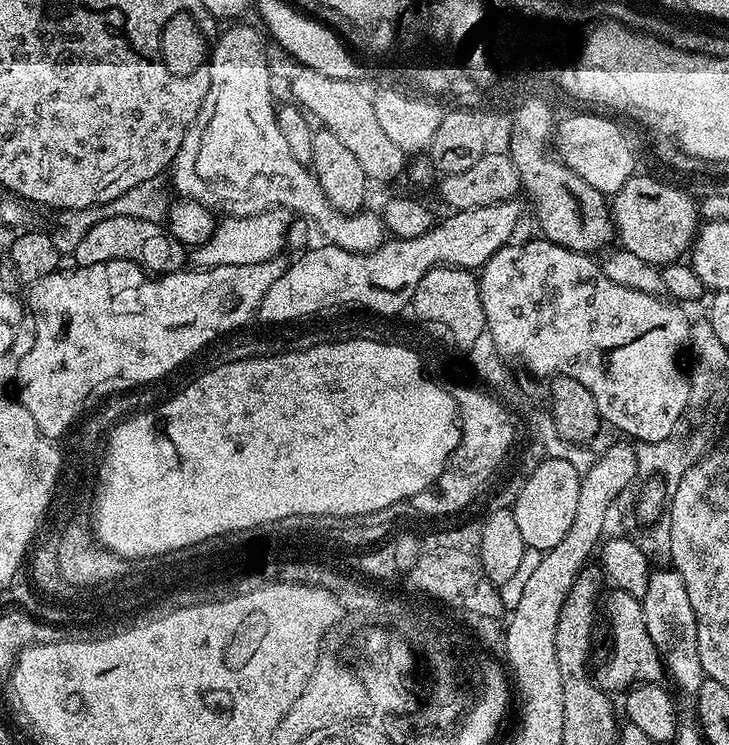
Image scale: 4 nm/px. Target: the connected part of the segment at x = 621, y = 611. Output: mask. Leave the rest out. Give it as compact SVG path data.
M619 590L609 593L602 608L603 611L604 608L608 611L608 620L612 623L612 653L600 669L595 669L596 685L604 692L617 694L616 692L623 693L633 685L661 683L665 679L666 669L658 646L654 646L654 638L650 638L650 630L646 628L646 614L641 597Z

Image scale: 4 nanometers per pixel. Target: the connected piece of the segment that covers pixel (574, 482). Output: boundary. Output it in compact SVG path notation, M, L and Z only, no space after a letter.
M549 458L541 462L533 473L523 477L523 484L511 510L518 522L525 548L533 548L543 554L566 538L566 530L570 530L574 514L578 511L581 475L581 469L576 469L570 461Z

